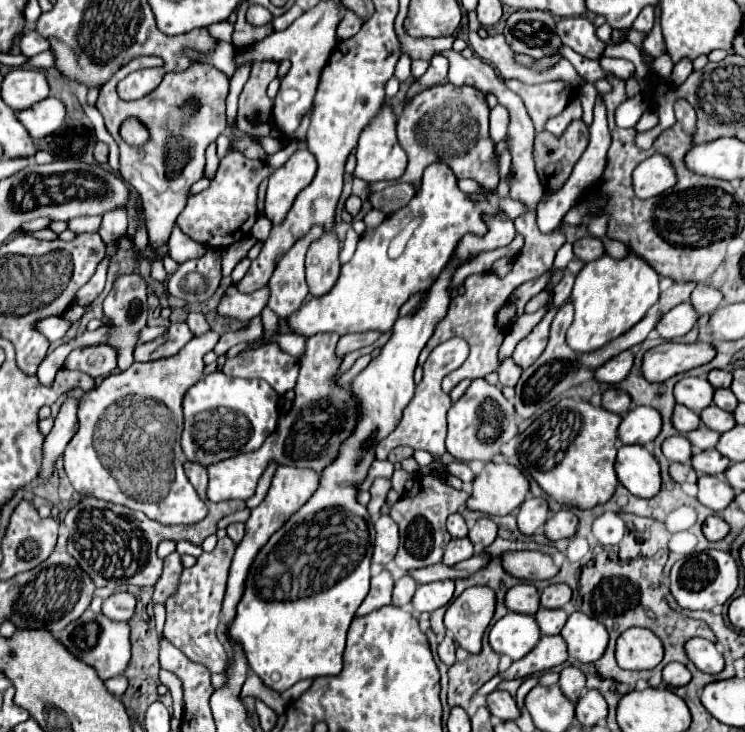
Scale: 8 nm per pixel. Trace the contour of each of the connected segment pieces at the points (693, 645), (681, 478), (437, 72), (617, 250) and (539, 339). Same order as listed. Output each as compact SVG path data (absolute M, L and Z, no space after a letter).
M692 638L686 642L686 654L696 664L698 670L708 674L720 674L724 670L724 658L716 644L704 638Z
M678 462L670 464L670 476L672 476L676 482L680 482L680 484L682 484L682 482L696 484L696 480L698 480L692 464L678 464Z
M440 54L440 56L434 56L434 58L430 60L430 66L428 66L426 74L410 86L408 96L412 98L412 96L416 96L418 92L422 92L424 88L430 88L430 86L436 86L436 84L446 82L446 76L448 76L448 58L442 56L442 54Z
M602 238L602 240L604 240L606 250L608 250L608 254L610 254L612 258L622 260L624 254L628 254L628 248L626 248L622 242L618 242L618 240L610 240L610 238Z
M550 310L536 326L534 330L518 342L512 358L520 368L528 368L534 364L534 360L544 352L544 344L548 342L548 332L550 332L550 324L552 324L552 316L556 314L556 310Z

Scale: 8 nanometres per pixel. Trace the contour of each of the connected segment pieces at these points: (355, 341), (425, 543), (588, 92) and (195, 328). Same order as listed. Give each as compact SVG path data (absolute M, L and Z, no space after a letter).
M378 332L344 334L344 336L340 336L340 340L338 340L338 350L336 350L336 354L338 354L338 356L344 356L344 354L348 354L348 352L354 352L356 348L362 348L362 346L372 344L372 342L378 340L379 337L380 334L378 334Z
M434 472L414 476L414 486L390 508L390 516L400 528L400 548L398 554L394 556L394 564L400 570L412 570L440 562L444 548L450 542L446 518L462 510L468 498L470 498L468 492L448 486L446 480Z
M584 84L584 86L580 88L580 94L578 94L578 98L580 98L580 102L582 102L582 120L588 126L591 125L593 121L593 110L596 102L596 96L598 96L598 92L596 92L594 84Z
M188 312L186 324L190 326L190 330L192 330L196 336L198 336L198 334L204 334L204 332L210 330L210 326L208 326L204 314L200 314L200 312Z

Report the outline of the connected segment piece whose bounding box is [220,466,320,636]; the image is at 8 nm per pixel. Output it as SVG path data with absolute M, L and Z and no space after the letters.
M278 466L272 478L272 486L268 490L268 496L262 500L260 506L256 506L246 522L246 536L242 538L242 542L236 548L232 566L230 566L230 574L228 574L228 582L226 582L226 594L224 594L224 604L222 604L222 616L220 616L220 626L222 632L228 636L228 628L236 616L236 604L240 602L242 594L244 594L244 582L248 576L248 570L256 558L256 552L260 552L260 548L270 540L270 536L280 530L284 526L284 522L296 514L308 500L310 496L316 492L320 484L320 474L316 472L308 472L306 468L286 468L286 466Z

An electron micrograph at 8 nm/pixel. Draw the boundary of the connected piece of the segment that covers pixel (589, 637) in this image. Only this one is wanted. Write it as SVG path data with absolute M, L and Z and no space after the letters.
M582 612L570 614L566 626L562 628L562 638L568 644L570 656L578 662L596 662L610 640L606 626Z

